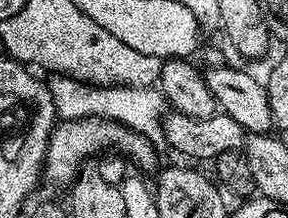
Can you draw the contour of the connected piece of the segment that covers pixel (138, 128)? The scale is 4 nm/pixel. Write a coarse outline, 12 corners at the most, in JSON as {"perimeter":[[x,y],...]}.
{"perimeter":[[46,84],[61,120],[110,119],[165,140],[157,88]]}

